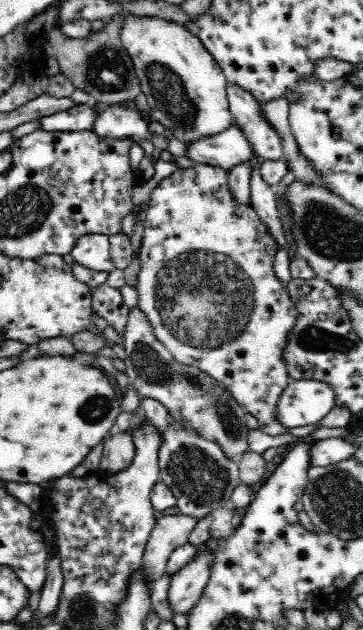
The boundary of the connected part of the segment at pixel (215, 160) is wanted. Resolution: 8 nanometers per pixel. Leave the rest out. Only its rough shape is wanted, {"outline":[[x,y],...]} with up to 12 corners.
{"outline":[[234,124],[210,138],[188,144],[202,165],[232,170],[261,161]]}

